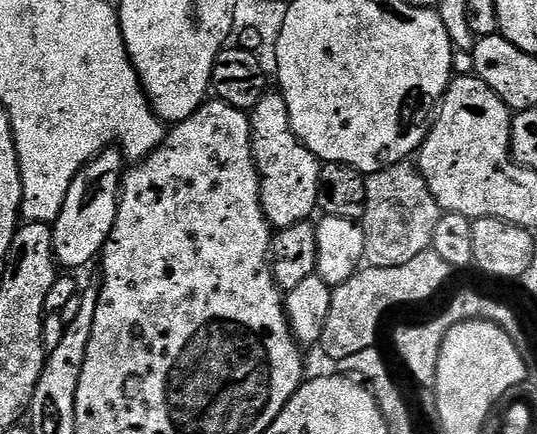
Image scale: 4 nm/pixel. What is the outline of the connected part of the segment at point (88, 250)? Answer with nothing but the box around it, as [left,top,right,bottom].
[51,149,123,269]

